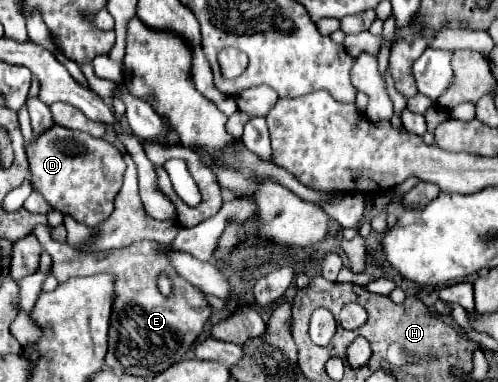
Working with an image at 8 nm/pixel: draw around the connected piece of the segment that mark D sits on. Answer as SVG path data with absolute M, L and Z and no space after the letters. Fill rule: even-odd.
M28 98L28 110L34 136L40 136L46 128L50 128L26 148L34 188L44 194L52 208L70 214L84 226L98 226L112 214L114 200L122 188L126 162L120 150L102 138L88 136L86 132L76 132L74 140L72 130L54 126L48 106L38 98Z

